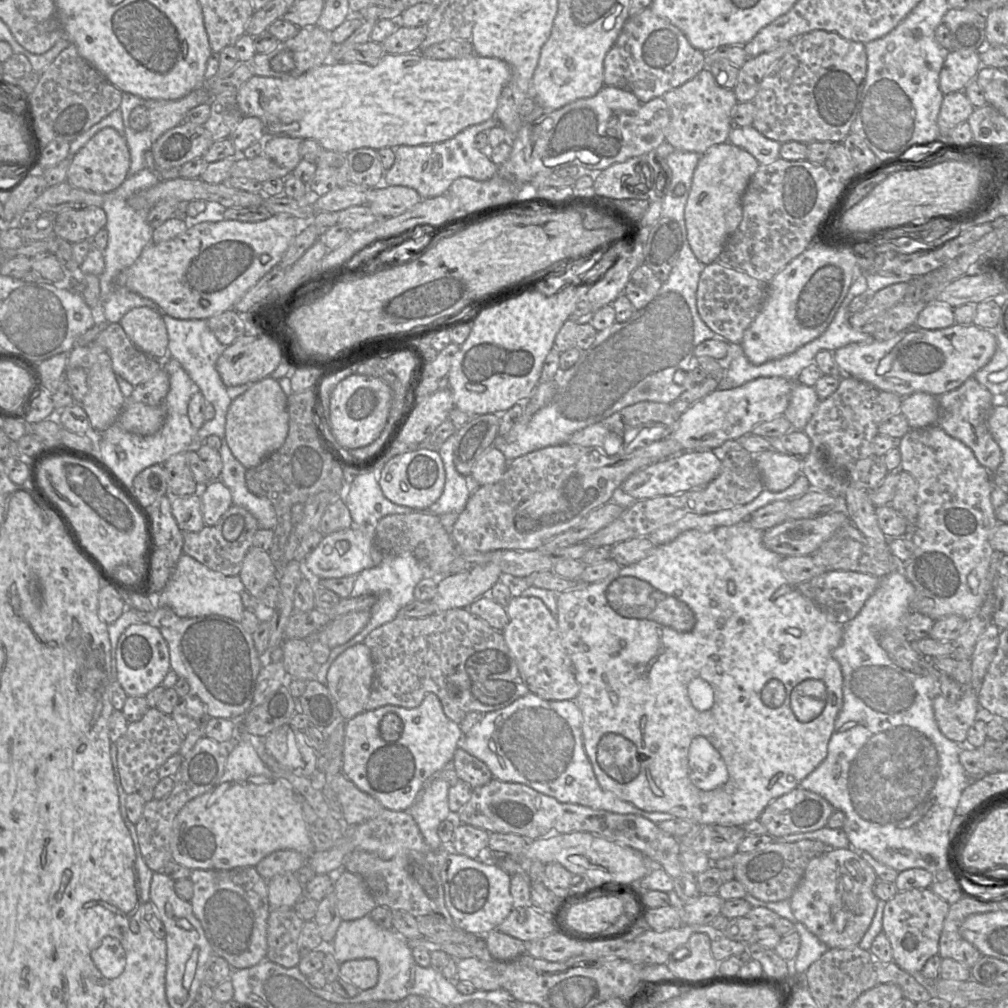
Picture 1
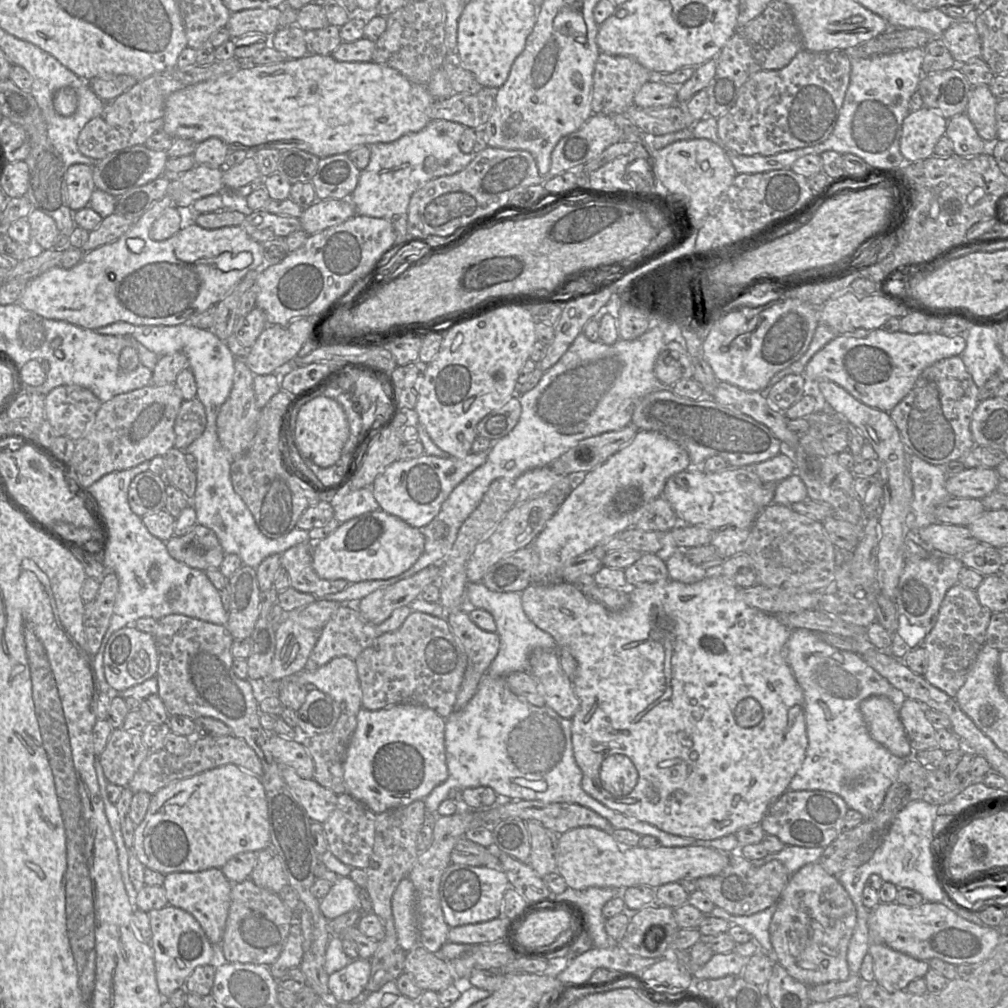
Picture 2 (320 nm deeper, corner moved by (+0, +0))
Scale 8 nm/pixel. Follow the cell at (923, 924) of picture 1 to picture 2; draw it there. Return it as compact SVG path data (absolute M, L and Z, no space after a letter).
M871 943L868 953L874 962L874 980L888 992L905 990L916 978L924 978L930 966L881 943Z

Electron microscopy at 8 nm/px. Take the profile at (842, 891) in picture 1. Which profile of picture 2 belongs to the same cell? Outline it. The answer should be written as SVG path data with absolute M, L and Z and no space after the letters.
M818 862L809 863L790 876L771 919L769 935L776 953L776 962L795 980L807 986L844 981L850 977L847 951L856 923L855 905L843 885Z

